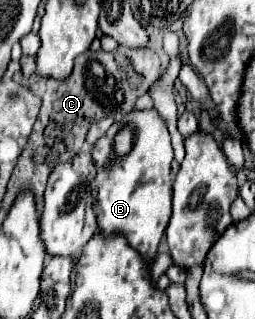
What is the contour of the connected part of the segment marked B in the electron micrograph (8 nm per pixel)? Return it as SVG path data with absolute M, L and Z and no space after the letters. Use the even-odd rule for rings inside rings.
M155 109L131 111L129 115L121 117L93 147L93 163L97 175L91 187L95 197L99 229L103 235L123 233L129 245L137 253L141 253L143 259L155 257L159 241L171 217L171 193L173 193L171 161L173 161L173 149L169 131L163 117ZM123 127L131 129L133 147L125 157L119 157L113 151L113 139Z

